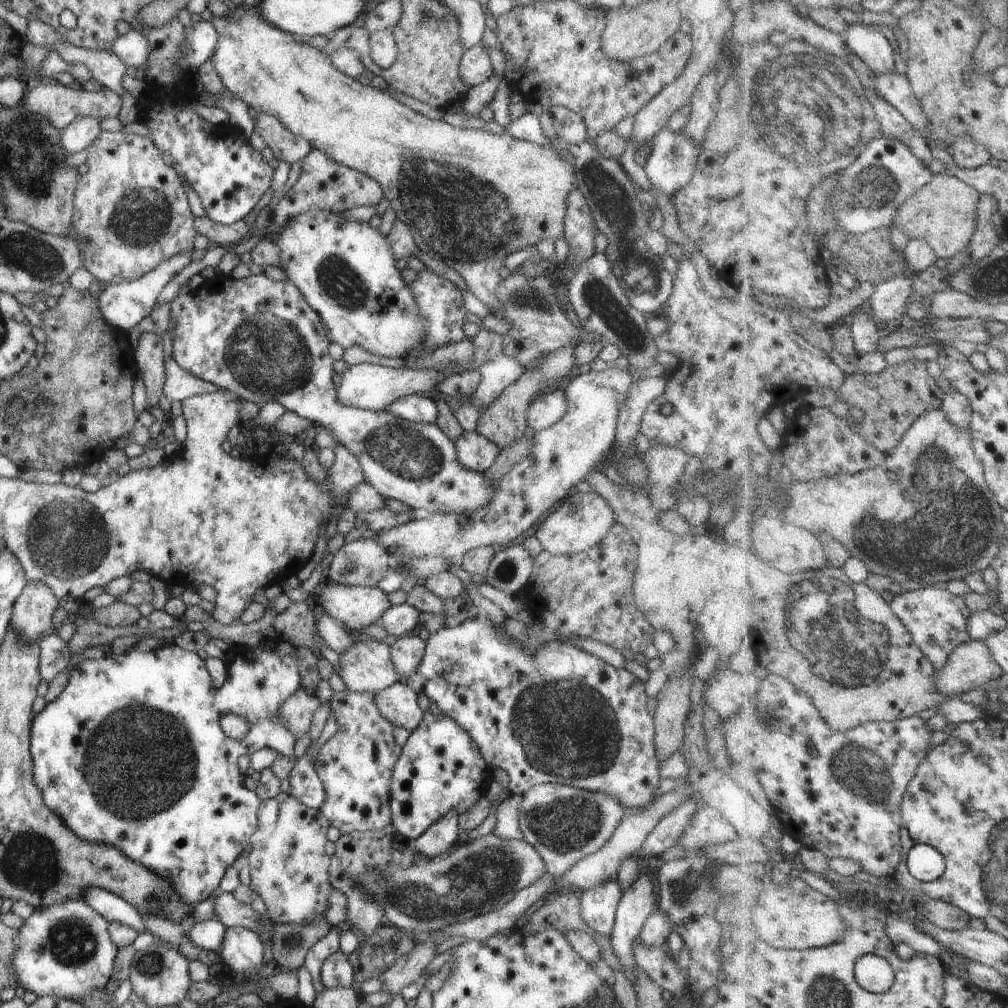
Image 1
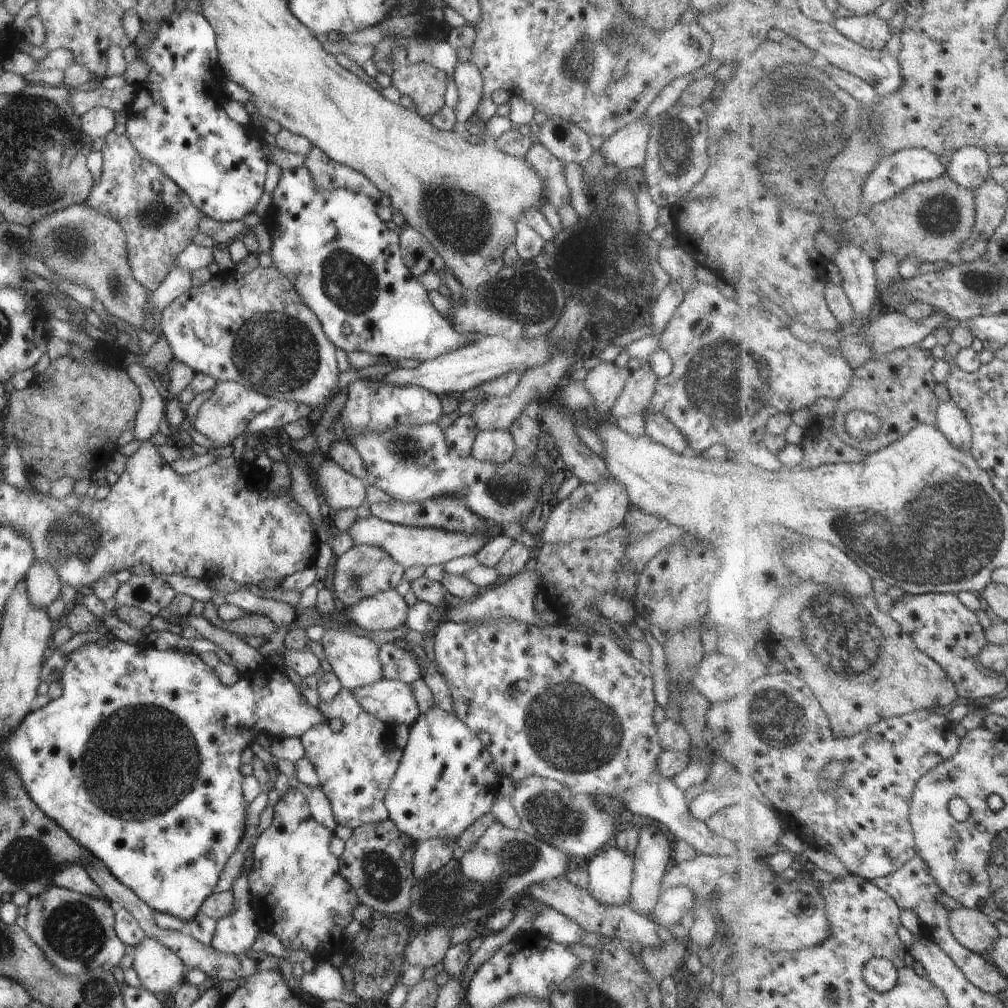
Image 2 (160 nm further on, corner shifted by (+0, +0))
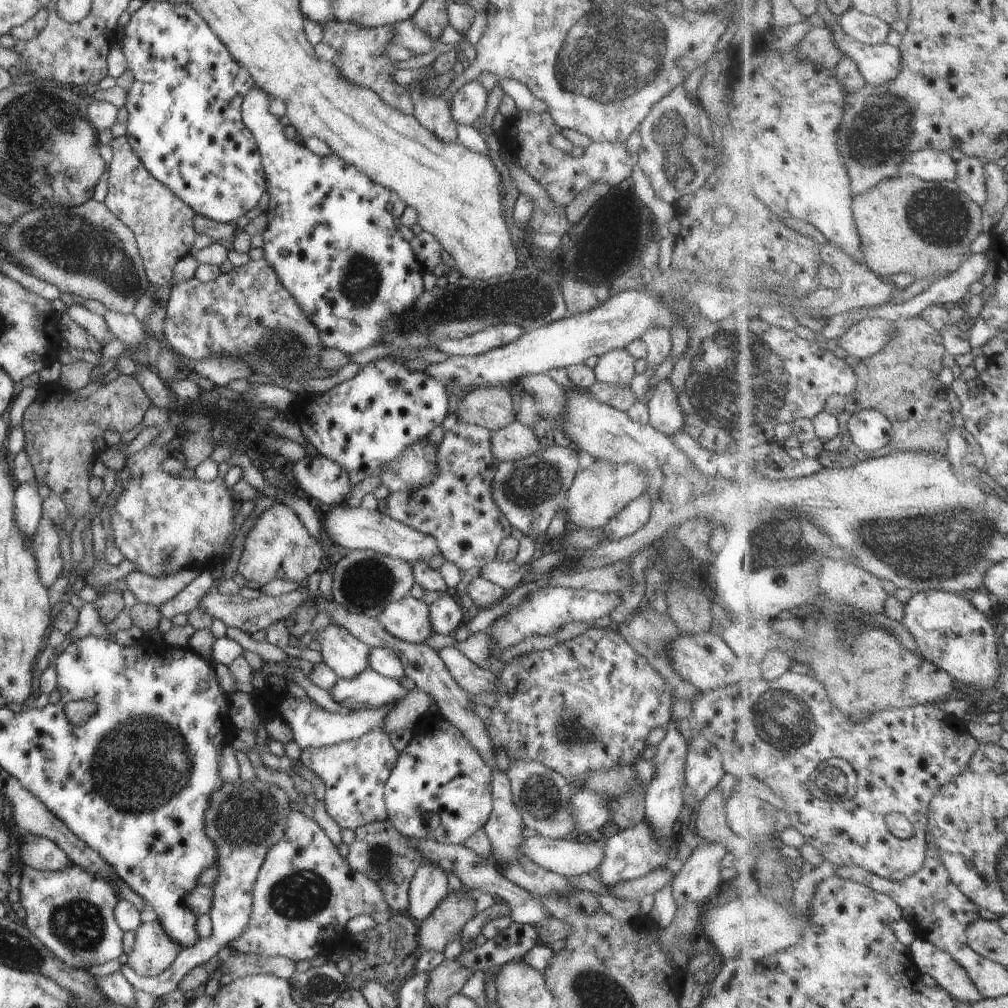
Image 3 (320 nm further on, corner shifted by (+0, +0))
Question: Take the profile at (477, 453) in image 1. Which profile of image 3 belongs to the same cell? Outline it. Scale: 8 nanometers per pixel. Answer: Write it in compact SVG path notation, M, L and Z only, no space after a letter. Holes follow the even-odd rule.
M513 419L507 426L497 429L491 435L491 452L498 462L515 462L542 450L532 428Z

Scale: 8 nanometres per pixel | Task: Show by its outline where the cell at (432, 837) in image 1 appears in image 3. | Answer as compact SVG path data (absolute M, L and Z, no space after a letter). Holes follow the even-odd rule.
M432 863L419 864L408 888L407 912L422 921L447 894L447 875Z

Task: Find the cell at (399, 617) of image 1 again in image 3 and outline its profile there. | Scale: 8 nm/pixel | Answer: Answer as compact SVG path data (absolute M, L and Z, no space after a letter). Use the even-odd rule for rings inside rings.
M445 594L427 605L429 622L435 634L453 634L462 626L463 608L452 597Z

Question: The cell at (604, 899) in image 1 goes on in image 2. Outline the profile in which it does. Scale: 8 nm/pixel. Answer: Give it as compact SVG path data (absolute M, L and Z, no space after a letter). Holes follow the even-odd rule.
M606 845L584 862L588 874L587 892L594 901L604 905L621 905L627 898L633 876L632 854L620 851L615 845Z

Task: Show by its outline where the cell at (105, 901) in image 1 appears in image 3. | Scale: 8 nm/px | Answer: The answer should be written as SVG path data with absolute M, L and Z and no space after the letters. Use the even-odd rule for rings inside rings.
M27 832L21 835L18 858L23 865L48 871L58 871L73 863L52 840Z

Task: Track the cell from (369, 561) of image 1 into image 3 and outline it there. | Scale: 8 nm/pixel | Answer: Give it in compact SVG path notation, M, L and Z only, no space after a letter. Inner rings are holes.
M353 549L346 556L335 558L329 570L334 602L349 612L361 613L374 619L387 604L407 596L408 590L415 584L408 562L365 549Z

